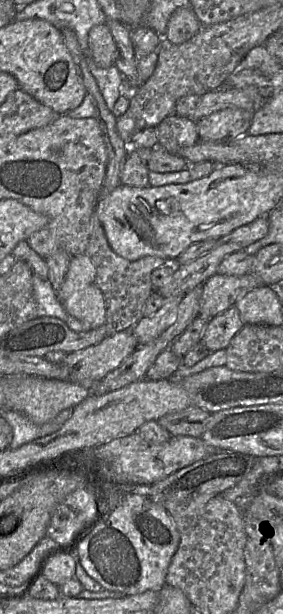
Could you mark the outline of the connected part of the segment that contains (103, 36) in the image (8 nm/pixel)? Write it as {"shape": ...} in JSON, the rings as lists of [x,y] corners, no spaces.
{"shape":[[[106,23],[95,25],[90,29],[88,48],[90,56],[97,66],[109,68],[115,65],[118,49]]]}

